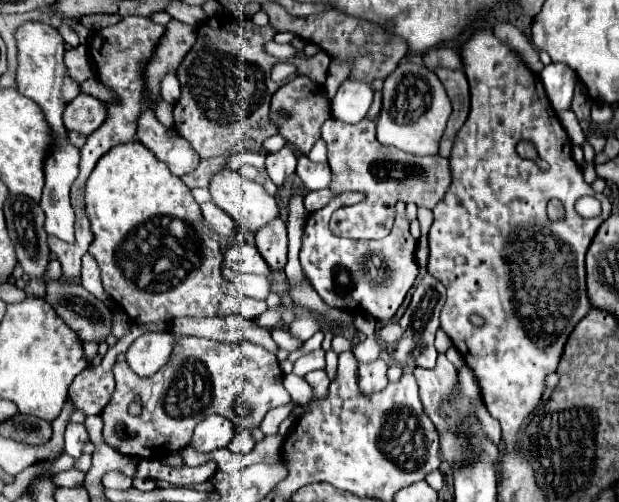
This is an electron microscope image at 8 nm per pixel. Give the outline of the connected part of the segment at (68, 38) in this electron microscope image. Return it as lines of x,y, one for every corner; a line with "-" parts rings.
66,19
62,23
62,27
60,27
60,35
64,37
64,41
66,41
68,47
78,47
78,35
70,29
70,25
74,25
74,23
78,23
78,21
76,19

